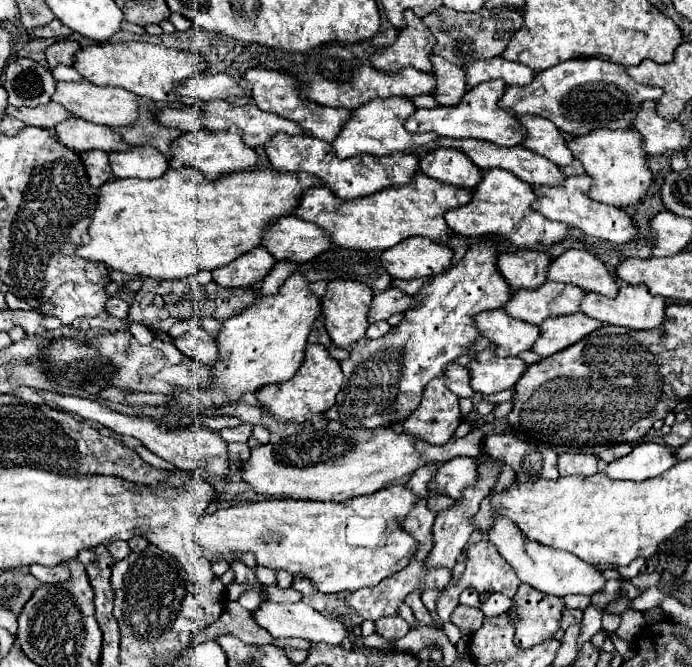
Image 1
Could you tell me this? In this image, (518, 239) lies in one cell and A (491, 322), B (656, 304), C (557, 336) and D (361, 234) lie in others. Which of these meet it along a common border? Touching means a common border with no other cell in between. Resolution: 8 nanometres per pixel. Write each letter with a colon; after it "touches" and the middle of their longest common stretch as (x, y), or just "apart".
A: apart
B: apart
C: apart
D: touches (455, 209)

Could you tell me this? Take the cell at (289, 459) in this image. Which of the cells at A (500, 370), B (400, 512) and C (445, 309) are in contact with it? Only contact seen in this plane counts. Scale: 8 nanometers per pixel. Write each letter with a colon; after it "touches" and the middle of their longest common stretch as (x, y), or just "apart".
A: apart
B: touches (338, 501)
C: touches (363, 427)

